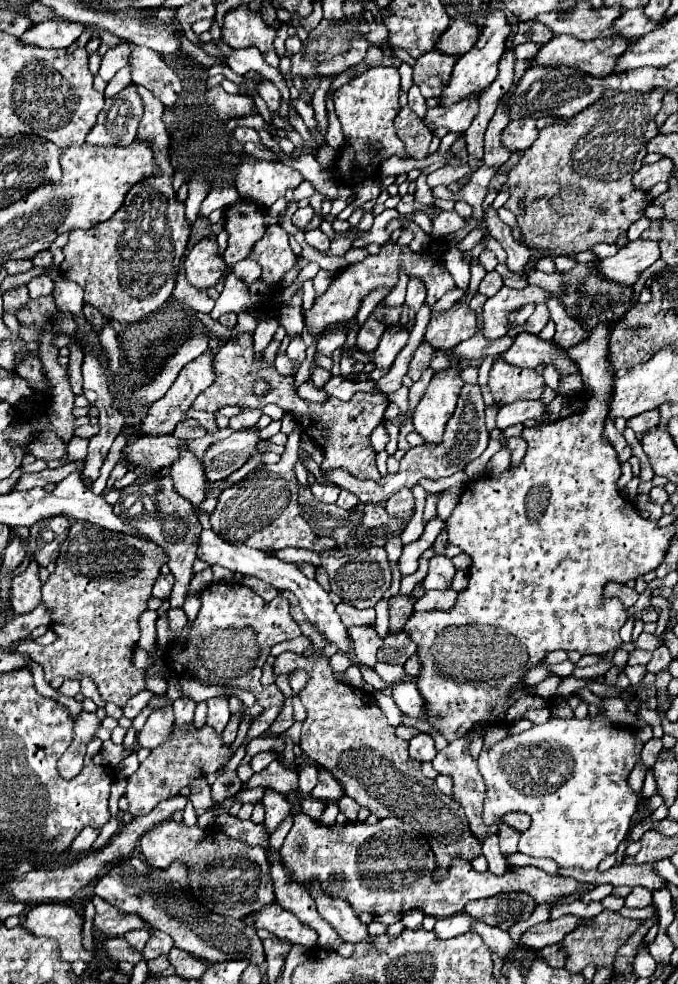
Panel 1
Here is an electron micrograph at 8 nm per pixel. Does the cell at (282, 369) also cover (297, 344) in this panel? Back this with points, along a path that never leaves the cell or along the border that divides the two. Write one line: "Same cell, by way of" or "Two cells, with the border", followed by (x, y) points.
Two cells, with the border (285, 352), (287, 354), (287, 357), (293, 363), (296, 363), (298, 366)

